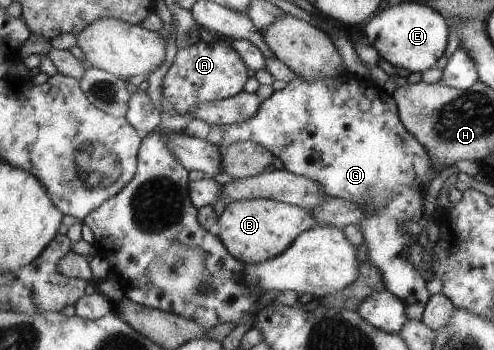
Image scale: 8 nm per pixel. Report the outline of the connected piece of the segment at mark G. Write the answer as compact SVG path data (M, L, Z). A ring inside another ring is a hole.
M349 73L337 75L333 79L321 77L319 81L307 81L305 77L299 77L291 81L285 89L275 91L261 105L259 113L244 123L210 125L207 121L192 119L188 120L184 131L190 137L203 139L217 146L246 140L263 145L281 160L285 170L321 183L329 198L345 199L361 205L365 215L359 223L359 229L367 247L369 261L381 271L385 290L405 303L408 318L421 320L424 317L426 306L432 297L428 289L429 281L425 281L415 265L409 261L406 249L416 242L416 235L408 234L403 227L405 222L423 219L427 188L430 181L443 169L437 169L437 165L433 165L429 149L404 125L393 94L370 79L362 79Z

